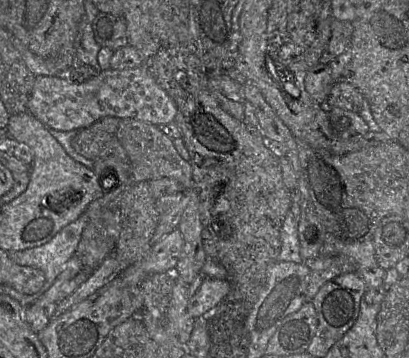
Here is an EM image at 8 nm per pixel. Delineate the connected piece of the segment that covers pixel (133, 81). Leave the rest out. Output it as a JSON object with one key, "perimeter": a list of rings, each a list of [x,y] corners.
{"perimeter":[[[142,65],[132,69],[101,70],[93,78],[81,83],[70,81],[65,76],[36,76],[27,109],[46,127],[60,131],[80,130],[104,117],[130,118],[160,126],[174,122],[177,115],[175,101]]]}

